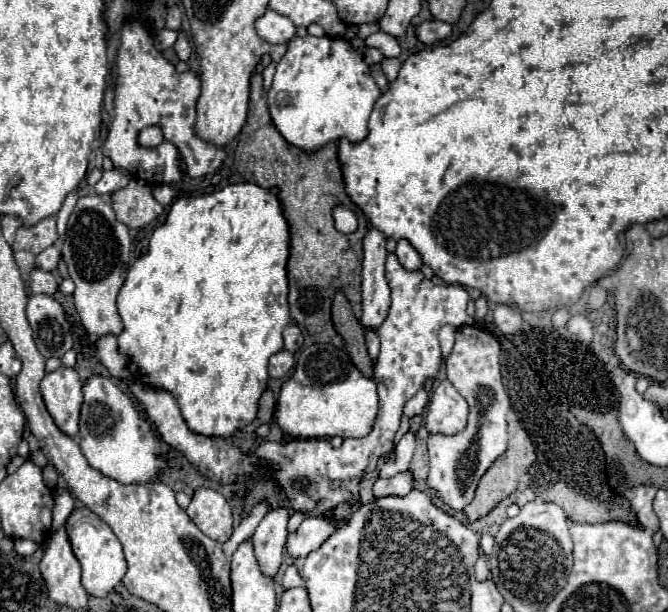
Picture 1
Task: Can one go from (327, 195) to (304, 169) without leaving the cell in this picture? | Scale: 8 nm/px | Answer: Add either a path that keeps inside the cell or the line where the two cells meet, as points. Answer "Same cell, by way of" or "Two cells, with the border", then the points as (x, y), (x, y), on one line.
Same cell, by way of (319, 178)

